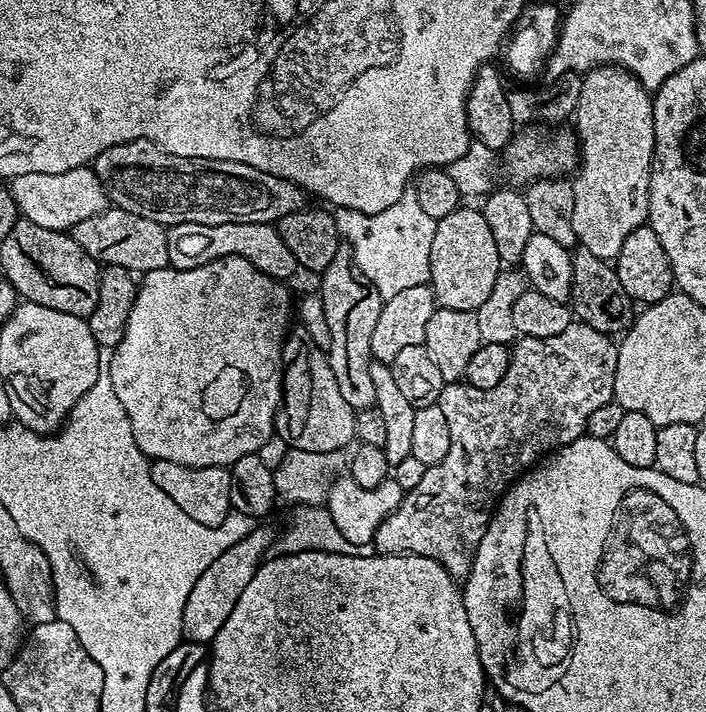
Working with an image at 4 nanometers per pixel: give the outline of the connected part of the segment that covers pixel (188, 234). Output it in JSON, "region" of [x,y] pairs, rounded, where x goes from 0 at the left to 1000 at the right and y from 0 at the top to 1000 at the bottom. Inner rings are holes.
{"region":[[[280,312],[245,315],[235,329],[235,351],[239,372],[258,379],[269,379],[275,374],[286,374],[309,362],[341,360],[371,385],[384,388],[392,396],[408,396],[408,392],[422,382],[416,357],[411,357],[405,340],[399,340],[394,323],[385,315],[365,312],[320,312],[314,317],[286,317]]]}

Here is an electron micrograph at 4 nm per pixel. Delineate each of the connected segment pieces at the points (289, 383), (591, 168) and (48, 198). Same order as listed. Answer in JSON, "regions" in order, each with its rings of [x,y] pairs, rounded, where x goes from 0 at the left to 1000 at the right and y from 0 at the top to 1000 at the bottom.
{"regions":[[[[436,486],[432,494],[422,496],[409,511],[407,507],[399,522],[399,581],[392,583],[391,607],[408,622],[409,631],[473,636],[480,636],[482,629],[492,631],[504,618],[504,581],[506,574],[499,573],[496,565],[490,565],[490,559],[484,559],[479,549],[479,537],[473,531],[473,520],[467,520],[463,493]]],[[[851,90],[826,103],[822,131],[813,135],[813,184],[822,205],[822,223],[813,242],[813,329],[817,344],[846,362],[871,367],[881,340],[899,320],[914,319],[918,306],[921,244],[926,222],[926,160],[919,125],[909,122],[902,107],[871,90]]],[[[125,233],[93,239],[93,244],[25,244],[14,256],[14,268],[33,308],[84,326],[101,323],[116,306],[147,298],[156,289],[144,256]]]]}

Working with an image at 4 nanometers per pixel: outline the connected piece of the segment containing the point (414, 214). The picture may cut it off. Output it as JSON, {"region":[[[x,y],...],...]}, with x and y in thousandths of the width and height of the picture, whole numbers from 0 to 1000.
{"region":[[[574,267],[558,289],[547,289],[528,303],[494,292],[477,292],[473,302],[499,365],[544,423],[581,402],[608,397],[609,344],[615,341],[618,309],[596,294],[586,267]]]}

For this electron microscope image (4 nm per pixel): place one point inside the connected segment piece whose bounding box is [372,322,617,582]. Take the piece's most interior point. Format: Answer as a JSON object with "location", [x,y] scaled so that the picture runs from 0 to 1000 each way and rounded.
{"location":[782,541]}

